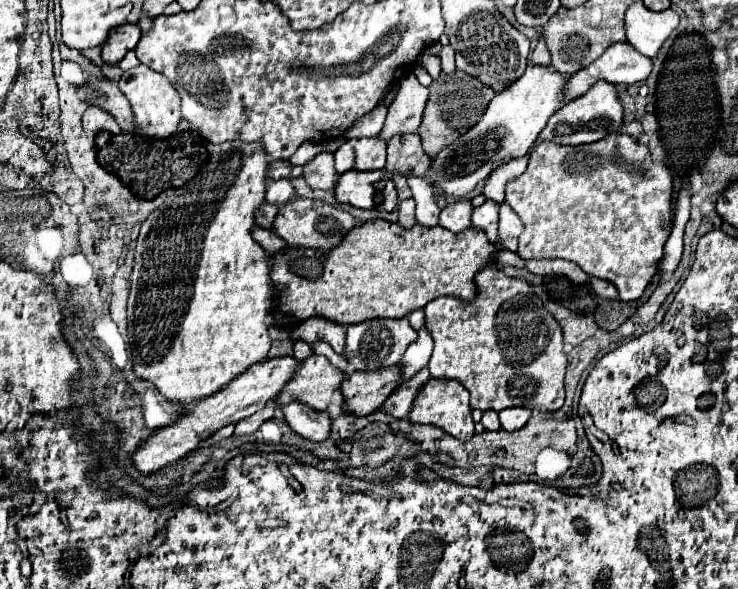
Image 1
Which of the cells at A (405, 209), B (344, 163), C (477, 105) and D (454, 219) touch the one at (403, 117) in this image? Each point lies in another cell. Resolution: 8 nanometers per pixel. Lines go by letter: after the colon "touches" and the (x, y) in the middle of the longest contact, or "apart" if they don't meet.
A: apart
B: apart
C: touches (424, 108)
D: apart

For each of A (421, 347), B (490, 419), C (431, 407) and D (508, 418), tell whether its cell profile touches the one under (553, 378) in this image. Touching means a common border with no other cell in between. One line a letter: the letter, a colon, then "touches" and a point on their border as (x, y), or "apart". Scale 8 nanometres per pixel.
A: touches (433, 343)
B: touches (491, 409)
C: touches (460, 384)
D: touches (516, 406)

